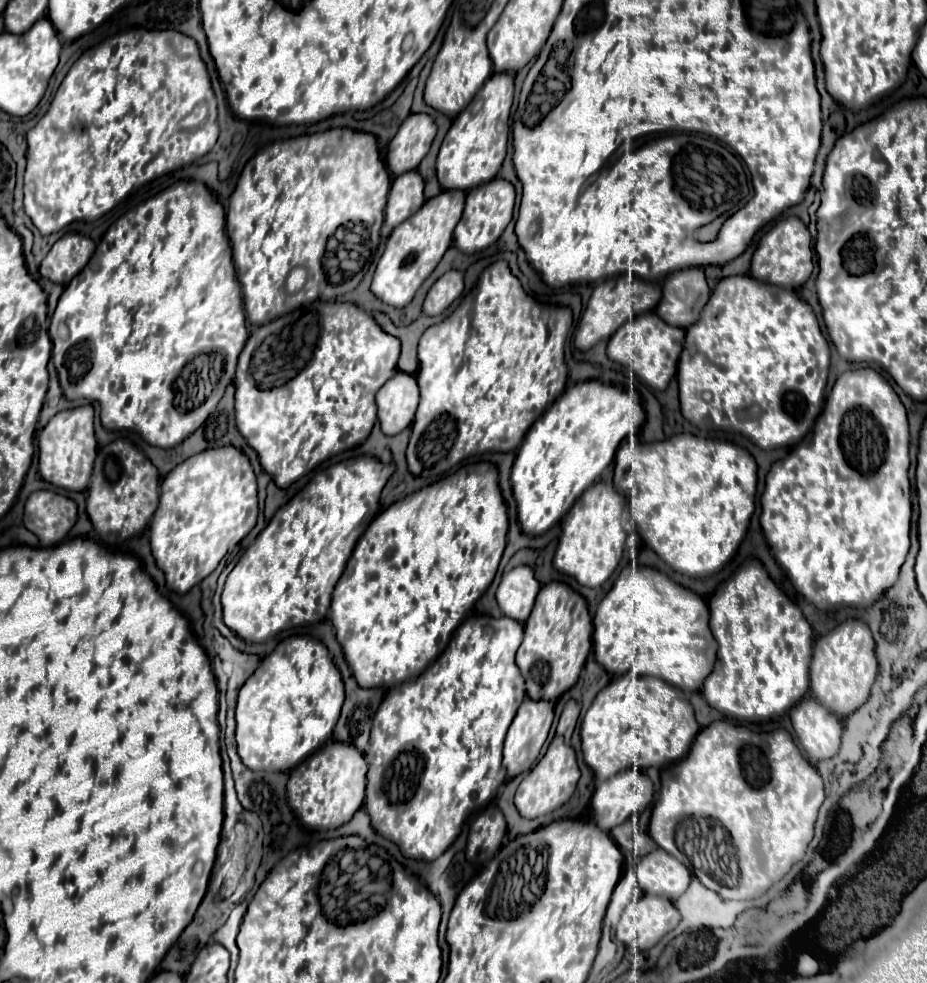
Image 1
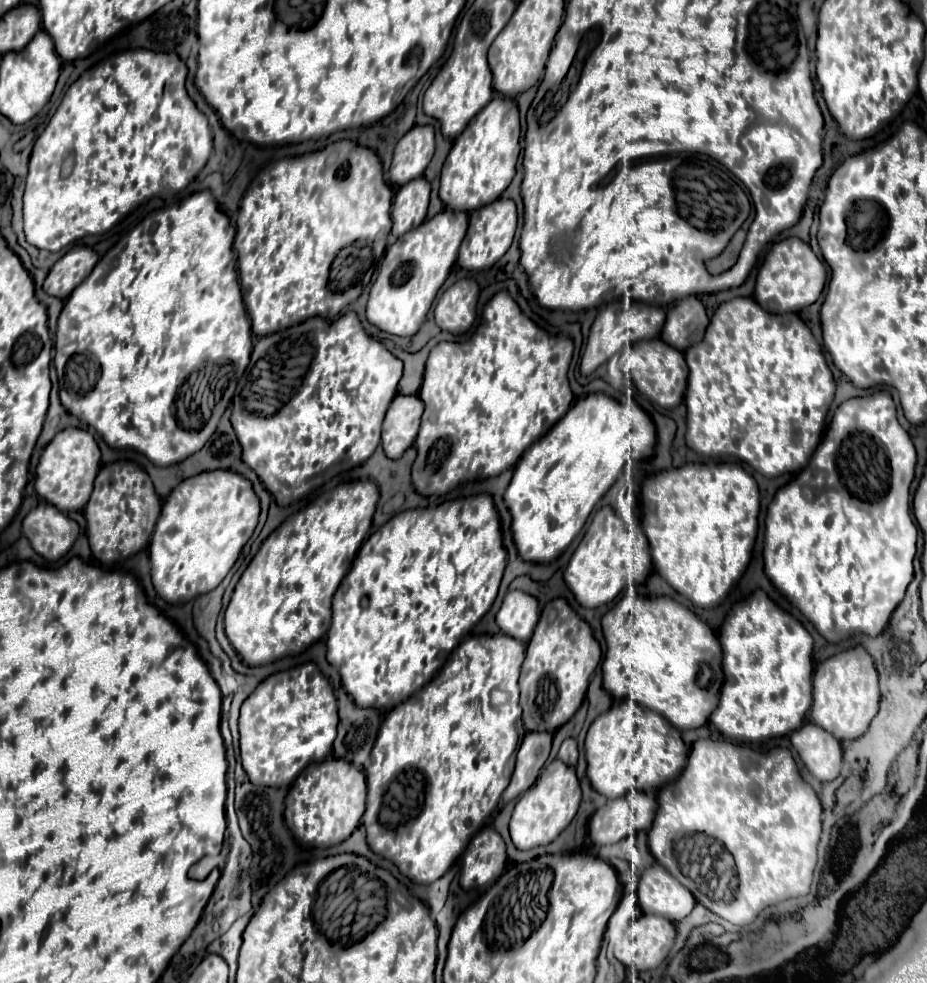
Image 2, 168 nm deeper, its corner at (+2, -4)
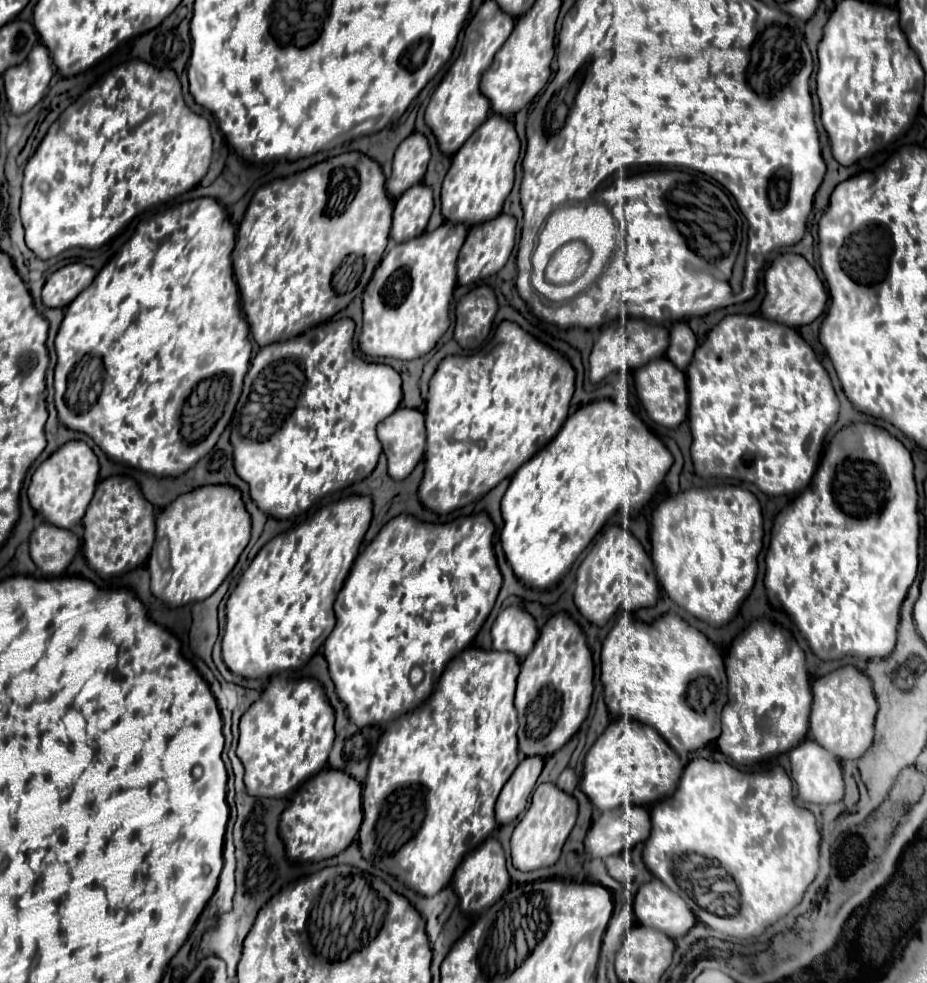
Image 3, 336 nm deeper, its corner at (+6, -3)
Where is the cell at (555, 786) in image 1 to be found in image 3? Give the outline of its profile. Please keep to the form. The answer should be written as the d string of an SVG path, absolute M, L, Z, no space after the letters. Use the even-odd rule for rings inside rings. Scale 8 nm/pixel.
M540 784L532 794L530 808L520 816L510 846L512 846L512 864L520 872L532 872L538 868L550 868L558 862L562 846L572 832L578 816L578 804L572 796L556 788L554 784Z

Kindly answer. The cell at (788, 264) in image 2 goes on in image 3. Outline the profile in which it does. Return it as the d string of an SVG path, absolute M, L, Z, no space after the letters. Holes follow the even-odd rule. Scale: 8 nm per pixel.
M784 254L772 262L766 272L766 298L760 308L760 316L772 322L786 324L790 328L800 328L812 324L826 310L828 294L820 282L816 270L798 254Z

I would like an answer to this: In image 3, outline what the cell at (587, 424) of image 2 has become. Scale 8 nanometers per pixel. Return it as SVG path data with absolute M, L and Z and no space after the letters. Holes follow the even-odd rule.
M612 400L590 402L574 412L556 438L518 468L502 498L504 530L500 540L516 578L534 590L550 590L556 586L604 528L608 518L622 510L624 504L626 514L632 516L638 516L650 504L672 464L674 458L664 442L650 434L630 410L616 406Z

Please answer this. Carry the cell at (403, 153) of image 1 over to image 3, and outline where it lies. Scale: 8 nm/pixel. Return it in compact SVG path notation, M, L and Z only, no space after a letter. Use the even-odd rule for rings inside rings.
M414 132L396 150L392 164L392 178L388 180L388 194L400 198L410 186L422 182L426 166L430 162L428 140Z

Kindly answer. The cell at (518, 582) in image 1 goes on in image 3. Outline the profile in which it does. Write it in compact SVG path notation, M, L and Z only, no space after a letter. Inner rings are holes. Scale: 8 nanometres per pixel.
M518 606L504 608L492 626L492 648L516 654L522 662L538 640L534 618Z

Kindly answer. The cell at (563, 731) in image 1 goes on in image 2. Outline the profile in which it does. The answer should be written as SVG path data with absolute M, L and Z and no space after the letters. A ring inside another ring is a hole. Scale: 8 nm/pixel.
M566 737L562 741L562 747L558 751L558 757L568 763L568 765L576 765L576 759L578 759L578 747L576 747L576 741L572 737Z

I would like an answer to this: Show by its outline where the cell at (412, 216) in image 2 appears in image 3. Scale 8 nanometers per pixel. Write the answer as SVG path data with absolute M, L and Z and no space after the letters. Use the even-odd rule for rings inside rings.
M416 184L406 190L394 206L394 222L390 236L400 244L424 234L434 210L434 194L426 184Z

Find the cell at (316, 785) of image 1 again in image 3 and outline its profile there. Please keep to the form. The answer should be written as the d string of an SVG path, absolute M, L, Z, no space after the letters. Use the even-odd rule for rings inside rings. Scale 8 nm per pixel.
M324 768L320 774L304 782L296 794L294 802L280 816L280 838L284 840L286 854L292 860L320 862L338 856L354 840L362 824L362 786L342 774L340 770Z

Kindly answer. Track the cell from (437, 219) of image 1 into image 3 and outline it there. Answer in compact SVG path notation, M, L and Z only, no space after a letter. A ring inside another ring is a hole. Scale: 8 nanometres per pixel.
M444 222L438 230L402 242L384 256L362 296L364 324L358 344L366 356L416 360L438 344L450 326L456 260L466 234L466 226Z

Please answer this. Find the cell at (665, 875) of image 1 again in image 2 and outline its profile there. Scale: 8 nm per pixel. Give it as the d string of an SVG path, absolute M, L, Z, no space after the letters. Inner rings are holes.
M654 863L640 877L638 903L644 913L656 913L678 923L692 911L696 899L666 867Z

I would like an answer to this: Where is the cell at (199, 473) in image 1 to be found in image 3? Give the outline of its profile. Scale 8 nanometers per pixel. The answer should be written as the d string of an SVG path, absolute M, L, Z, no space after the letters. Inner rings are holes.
M202 486L178 496L156 518L156 542L148 560L152 594L170 608L212 596L250 542L252 522L232 486Z

